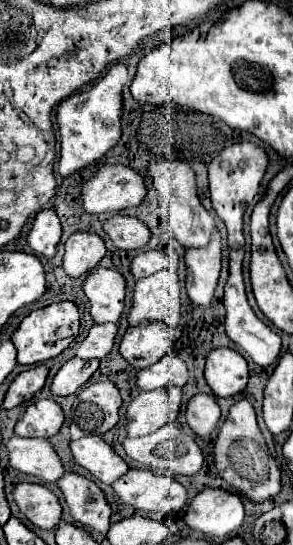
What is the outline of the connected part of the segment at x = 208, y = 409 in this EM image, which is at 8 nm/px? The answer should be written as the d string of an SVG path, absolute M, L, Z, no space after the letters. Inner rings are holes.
M196 394L186 406L186 420L192 432L200 438L210 438L220 420L220 408L212 396Z

